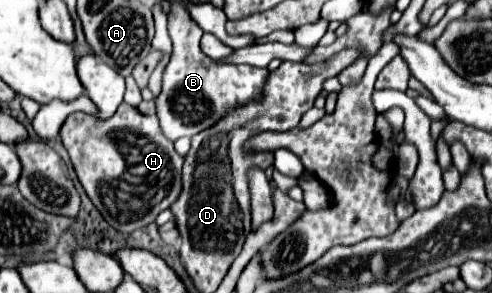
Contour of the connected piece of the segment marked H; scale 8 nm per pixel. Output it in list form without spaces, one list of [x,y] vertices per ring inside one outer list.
[[[122,103],[110,121],[98,121],[92,115],[78,111],[66,117],[60,129],[60,139],[70,155],[70,161],[86,195],[116,231],[132,233],[150,225],[158,213],[168,209],[178,199],[184,157],[174,151],[172,141],[160,131],[156,115],[142,115],[136,107],[130,107],[128,103]]]

